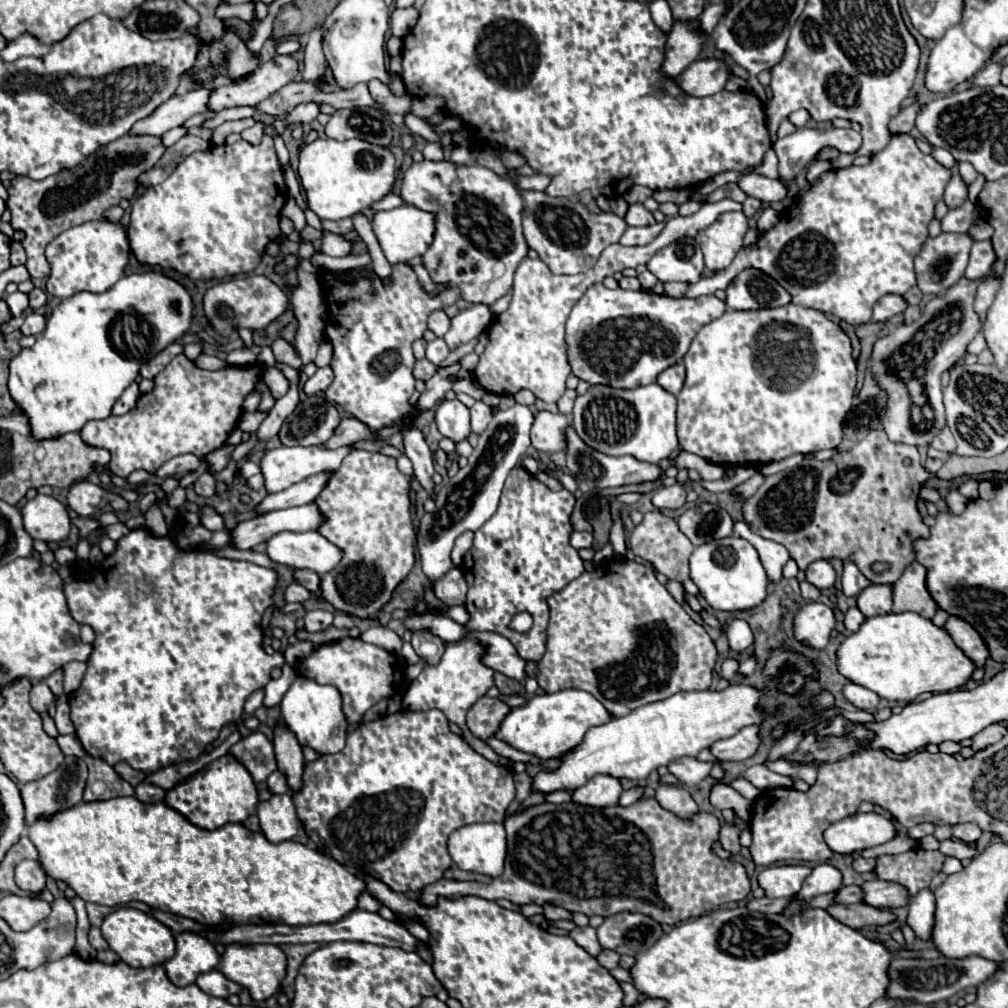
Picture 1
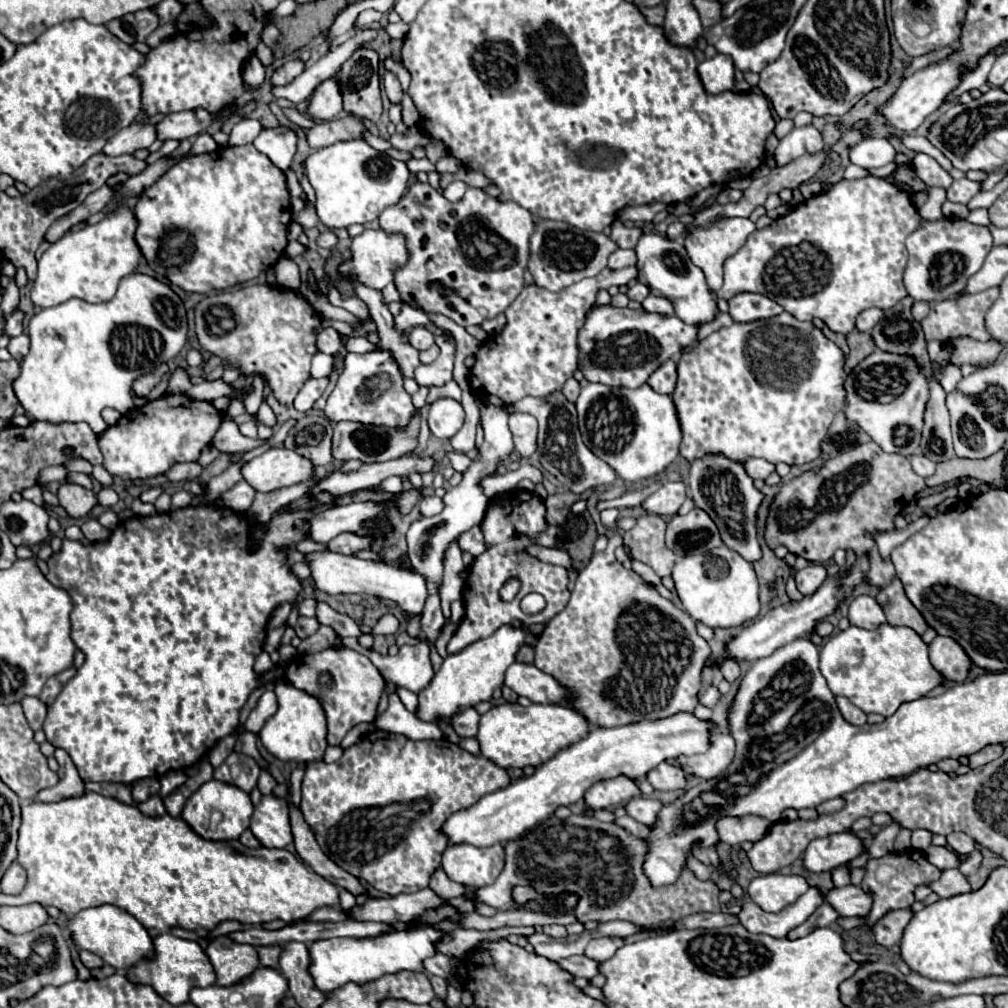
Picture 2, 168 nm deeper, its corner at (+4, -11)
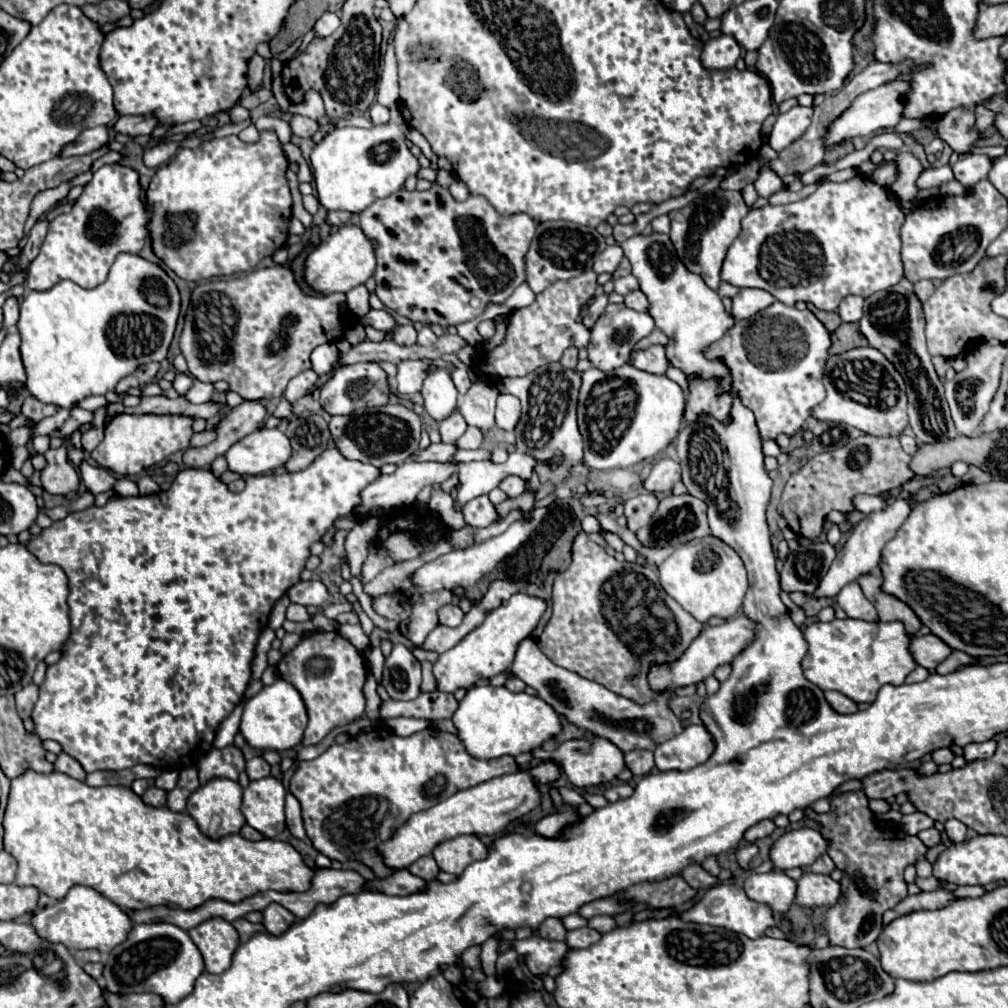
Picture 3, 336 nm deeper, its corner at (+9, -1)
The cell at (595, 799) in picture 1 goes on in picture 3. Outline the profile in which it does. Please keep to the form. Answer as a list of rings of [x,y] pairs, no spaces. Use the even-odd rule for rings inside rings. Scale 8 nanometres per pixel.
[[[588,734],[584,738],[574,738],[574,740],[562,742],[552,752],[552,758],[556,762],[560,762],[560,768],[564,770],[568,780],[574,786],[580,786],[580,788],[606,786],[612,780],[616,780],[616,776],[624,770],[624,754],[622,754],[622,750],[618,746],[614,746],[612,742],[608,742],[606,738],[596,738],[592,734]]]

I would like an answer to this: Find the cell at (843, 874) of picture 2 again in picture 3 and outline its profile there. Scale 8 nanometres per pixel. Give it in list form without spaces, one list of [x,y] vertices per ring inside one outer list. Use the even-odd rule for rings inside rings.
[[[822,854],[822,856],[812,864],[810,870],[812,870],[812,872],[818,872],[818,874],[830,874],[830,872],[834,870],[834,862],[830,860],[828,854]]]

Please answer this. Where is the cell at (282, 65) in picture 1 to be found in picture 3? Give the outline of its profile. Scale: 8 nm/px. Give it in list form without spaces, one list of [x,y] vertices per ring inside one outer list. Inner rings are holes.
[[[120,116],[112,130],[126,136],[148,136],[156,128],[156,124],[158,122],[154,116]]]

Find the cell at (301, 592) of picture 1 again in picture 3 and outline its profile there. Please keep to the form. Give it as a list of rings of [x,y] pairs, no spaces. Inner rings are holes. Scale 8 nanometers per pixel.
[[[308,580],[308,582],[298,582],[294,584],[288,592],[290,602],[294,604],[302,604],[302,606],[322,606],[324,602],[328,602],[328,590],[320,580]]]

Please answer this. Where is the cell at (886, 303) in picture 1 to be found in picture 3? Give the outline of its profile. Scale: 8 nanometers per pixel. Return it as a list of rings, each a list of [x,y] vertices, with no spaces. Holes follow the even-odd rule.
[[[860,296],[844,298],[844,302],[840,302],[838,306],[838,314],[842,322],[858,322],[862,318],[862,304],[864,304],[864,298]]]

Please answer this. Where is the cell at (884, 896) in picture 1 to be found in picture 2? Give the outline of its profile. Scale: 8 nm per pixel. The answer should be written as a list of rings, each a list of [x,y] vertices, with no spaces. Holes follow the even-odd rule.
[[[849,884],[845,888],[833,888],[829,894],[825,894],[825,902],[829,902],[839,912],[839,916],[865,918],[873,906],[873,896],[863,892],[859,886]]]

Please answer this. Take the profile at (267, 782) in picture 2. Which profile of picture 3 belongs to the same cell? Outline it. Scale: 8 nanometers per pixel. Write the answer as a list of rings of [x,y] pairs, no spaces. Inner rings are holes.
[[[256,756],[246,762],[246,774],[250,780],[266,778],[266,776],[270,776],[270,764],[262,756]]]

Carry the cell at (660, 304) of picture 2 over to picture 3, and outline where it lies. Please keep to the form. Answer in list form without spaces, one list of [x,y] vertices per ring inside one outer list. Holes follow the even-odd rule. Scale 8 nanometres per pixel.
[[[634,290],[630,294],[624,296],[624,304],[632,310],[638,310],[638,312],[646,312],[648,310],[648,298],[640,292],[640,290]]]

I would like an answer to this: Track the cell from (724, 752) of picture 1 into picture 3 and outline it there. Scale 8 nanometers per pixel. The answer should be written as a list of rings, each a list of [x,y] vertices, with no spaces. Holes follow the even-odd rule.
[[[688,724],[684,730],[654,750],[658,770],[690,770],[704,764],[714,752],[714,740],[702,724]]]

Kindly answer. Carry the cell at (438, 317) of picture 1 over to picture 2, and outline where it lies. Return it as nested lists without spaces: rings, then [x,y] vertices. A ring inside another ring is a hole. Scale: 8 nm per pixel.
[[[425,326],[411,328],[409,334],[407,334],[407,338],[409,338],[411,346],[417,348],[417,350],[427,350],[427,348],[431,348],[431,346],[435,344],[435,336],[433,336],[433,332],[431,332],[429,328],[425,328]]]

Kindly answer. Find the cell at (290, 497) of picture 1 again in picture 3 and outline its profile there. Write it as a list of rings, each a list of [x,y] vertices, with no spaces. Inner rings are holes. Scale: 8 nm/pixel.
[[[430,444],[426,450],[418,450],[412,460],[432,460],[432,462],[448,462],[456,454],[456,444]]]

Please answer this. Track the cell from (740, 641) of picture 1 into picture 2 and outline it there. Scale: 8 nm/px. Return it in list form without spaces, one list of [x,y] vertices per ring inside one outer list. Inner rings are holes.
[[[725,660],[725,662],[721,664],[721,672],[723,672],[725,680],[729,680],[729,682],[735,682],[735,680],[739,678],[739,674],[741,674],[739,662],[737,662],[737,660]]]

